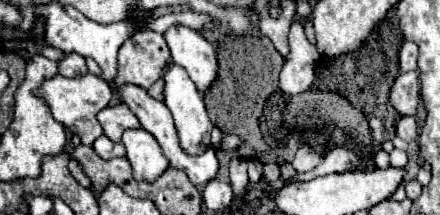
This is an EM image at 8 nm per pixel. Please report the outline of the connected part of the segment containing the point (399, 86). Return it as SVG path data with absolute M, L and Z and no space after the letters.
M406 72L396 78L390 88L390 104L400 116L416 116L420 104L420 82L416 72Z

